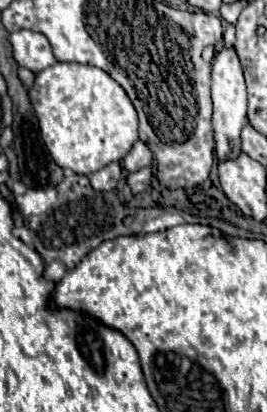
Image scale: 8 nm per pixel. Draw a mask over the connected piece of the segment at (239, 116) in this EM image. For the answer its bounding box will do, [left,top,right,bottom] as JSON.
[211,46,247,160]

